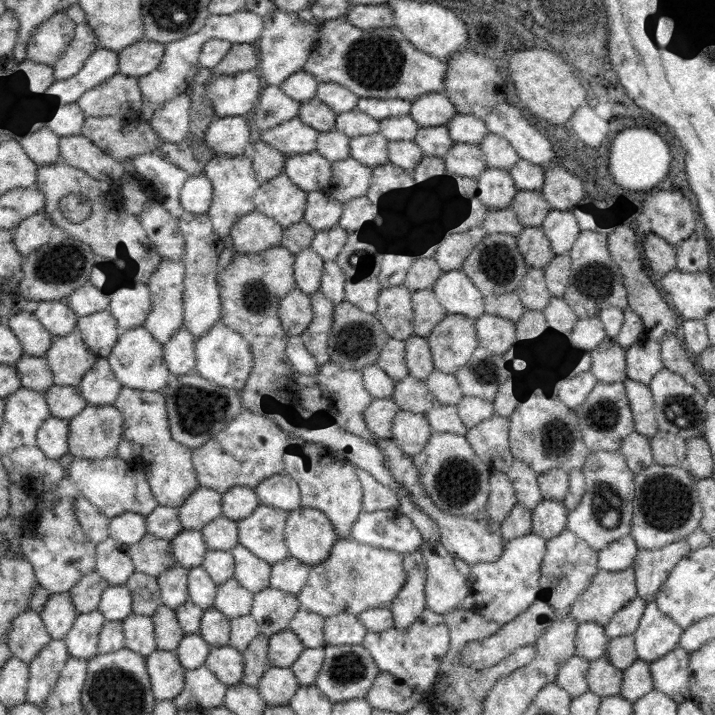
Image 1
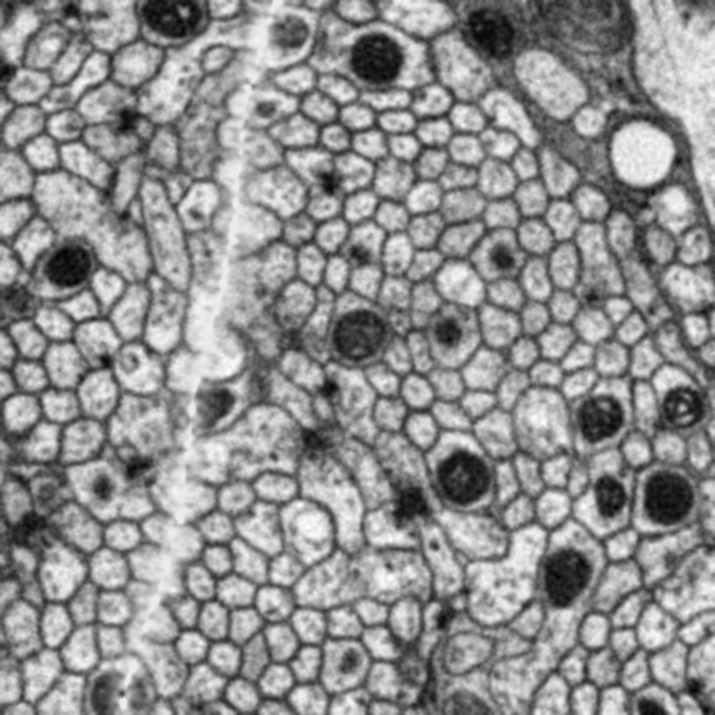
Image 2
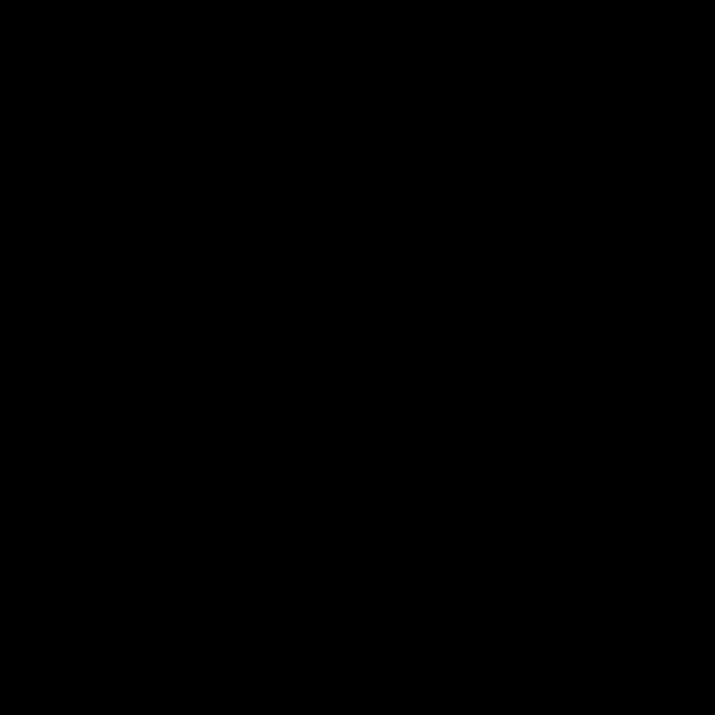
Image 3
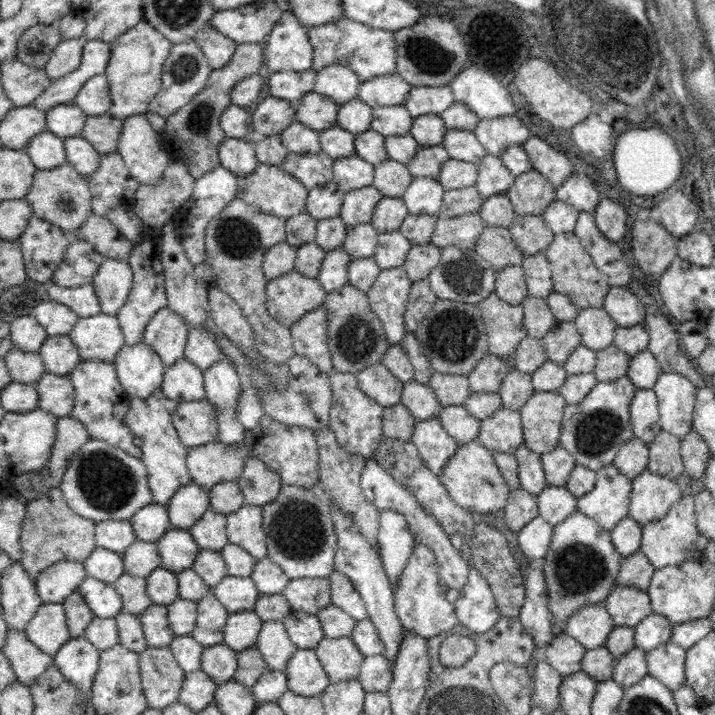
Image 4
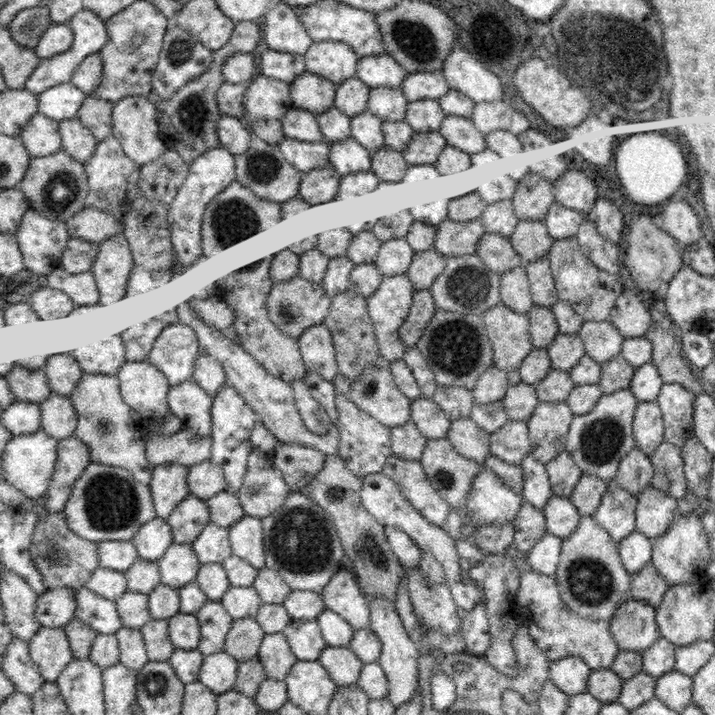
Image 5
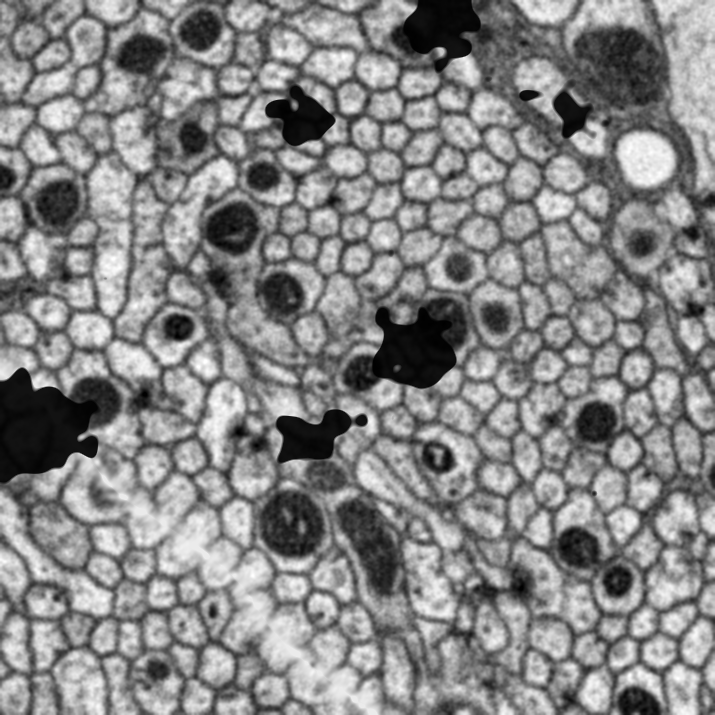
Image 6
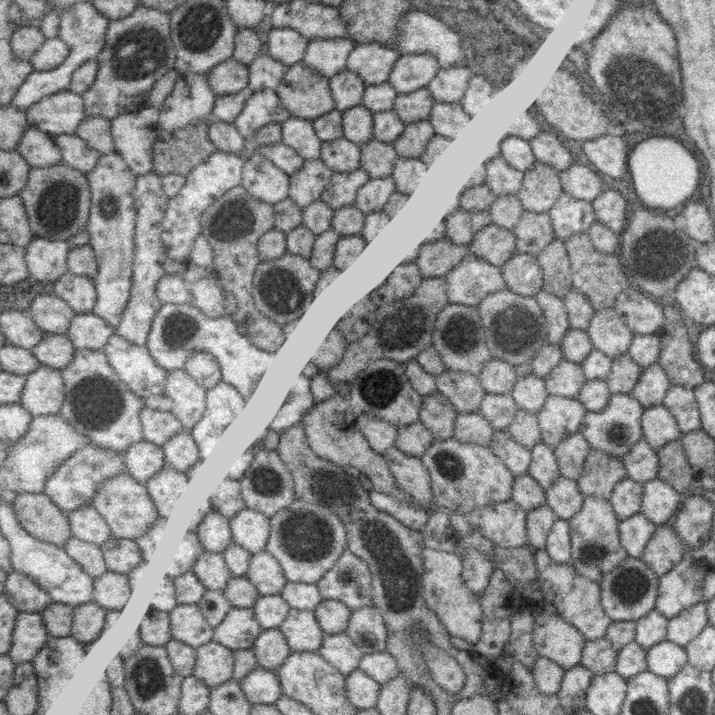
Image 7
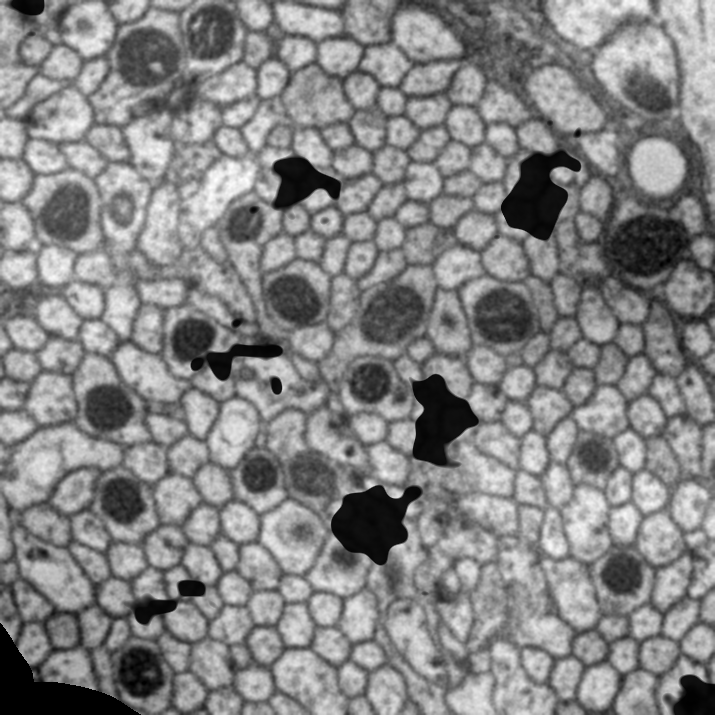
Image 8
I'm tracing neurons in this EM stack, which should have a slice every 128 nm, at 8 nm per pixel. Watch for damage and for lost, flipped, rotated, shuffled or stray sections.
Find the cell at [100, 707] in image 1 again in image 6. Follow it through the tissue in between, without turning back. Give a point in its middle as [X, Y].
[125, 710]

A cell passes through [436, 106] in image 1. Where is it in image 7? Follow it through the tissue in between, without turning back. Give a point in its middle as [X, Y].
[414, 72]

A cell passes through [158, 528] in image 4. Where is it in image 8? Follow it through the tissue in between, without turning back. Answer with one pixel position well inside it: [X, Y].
[129, 506]

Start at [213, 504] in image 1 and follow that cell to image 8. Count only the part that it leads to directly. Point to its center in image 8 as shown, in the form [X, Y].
[177, 497]

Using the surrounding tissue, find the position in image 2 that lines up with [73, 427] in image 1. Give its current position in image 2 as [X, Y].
[72, 432]

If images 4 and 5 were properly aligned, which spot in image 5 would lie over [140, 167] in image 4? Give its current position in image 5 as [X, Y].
[136, 152]

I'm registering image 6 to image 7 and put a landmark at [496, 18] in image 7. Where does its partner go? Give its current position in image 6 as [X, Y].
[502, 21]

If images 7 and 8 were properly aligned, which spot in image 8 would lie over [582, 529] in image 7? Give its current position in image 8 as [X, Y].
[573, 522]

